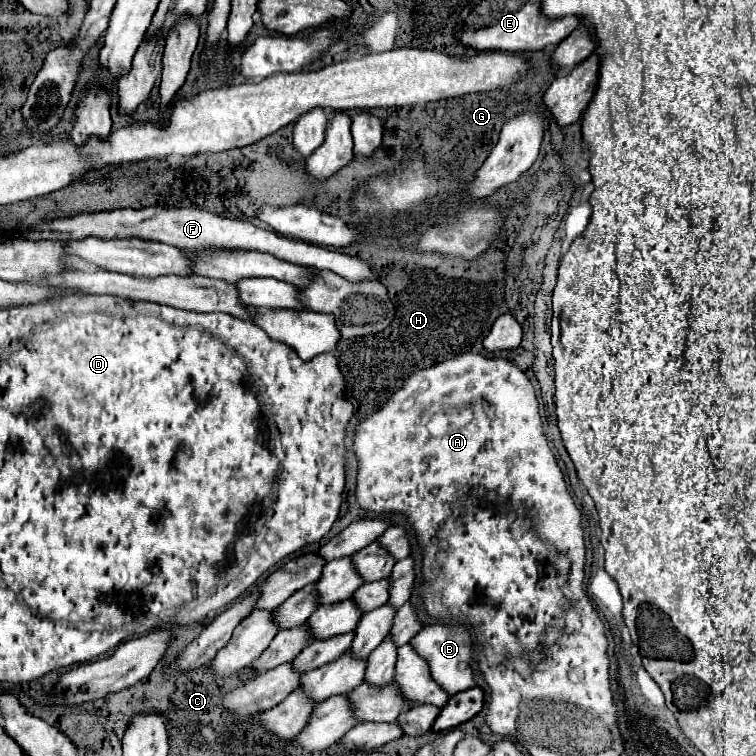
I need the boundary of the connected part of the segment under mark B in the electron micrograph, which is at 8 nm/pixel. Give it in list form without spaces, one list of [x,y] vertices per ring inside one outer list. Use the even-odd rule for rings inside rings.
[[[426,625],[412,639],[410,645],[430,663],[434,681],[438,681],[444,687],[444,691],[448,691],[450,695],[476,687],[474,669],[472,669],[472,635],[468,627],[464,625]]]

